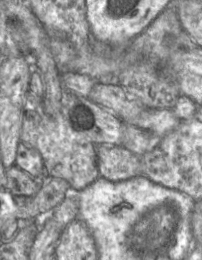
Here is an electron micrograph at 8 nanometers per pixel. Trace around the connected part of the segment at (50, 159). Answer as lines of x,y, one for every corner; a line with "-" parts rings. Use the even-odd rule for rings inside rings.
28,92
25,98
20,140
40,153
46,177
66,180
72,192
83,190
100,176
97,167
96,145
76,131
61,112
55,116
48,115
43,108
43,99
38,99
31,92

